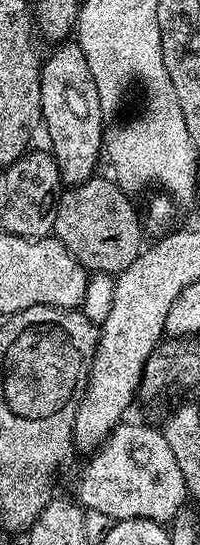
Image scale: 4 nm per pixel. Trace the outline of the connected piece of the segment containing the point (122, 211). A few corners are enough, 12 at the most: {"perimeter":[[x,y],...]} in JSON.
{"perimeter":[[117,181],[58,199],[53,235],[88,272],[116,276],[142,228]]}

